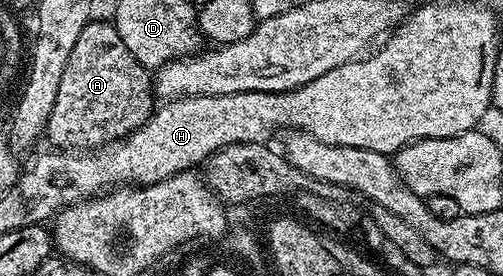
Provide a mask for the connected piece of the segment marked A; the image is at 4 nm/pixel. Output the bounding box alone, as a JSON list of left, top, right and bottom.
[46,20,154,151]

